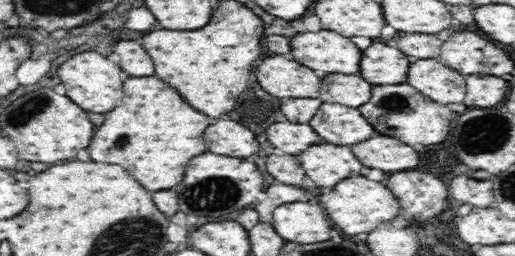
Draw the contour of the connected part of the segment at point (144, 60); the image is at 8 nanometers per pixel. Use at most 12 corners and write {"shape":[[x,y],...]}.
{"shape":[[133,39],[115,43],[120,66],[131,76],[154,75],[151,57]]}

